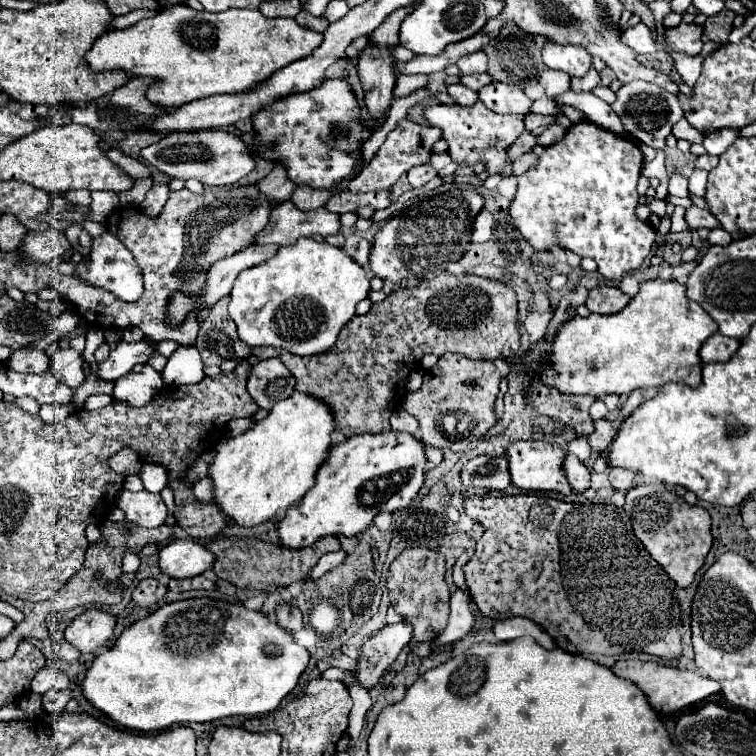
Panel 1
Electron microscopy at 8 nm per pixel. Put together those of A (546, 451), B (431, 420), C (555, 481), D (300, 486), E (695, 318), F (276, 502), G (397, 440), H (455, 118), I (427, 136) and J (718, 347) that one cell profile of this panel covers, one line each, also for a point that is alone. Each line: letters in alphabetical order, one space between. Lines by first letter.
A C
B
D F
E
G
H
I
J

